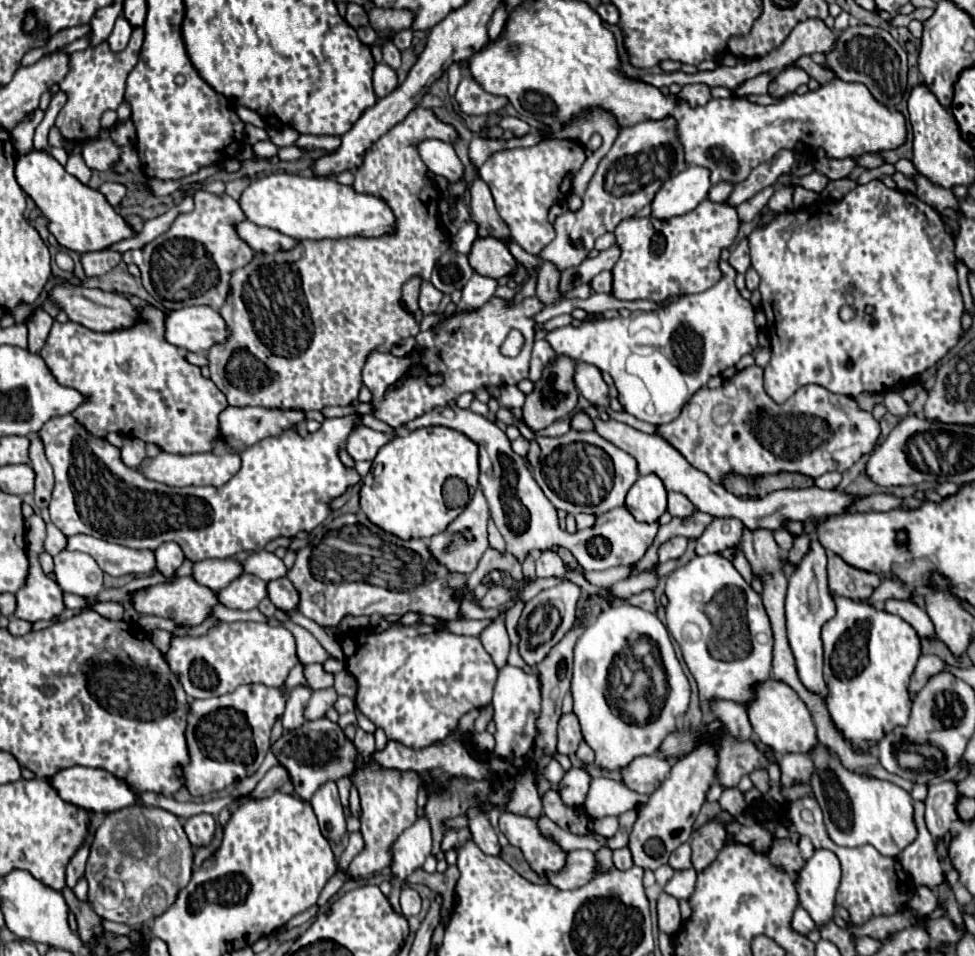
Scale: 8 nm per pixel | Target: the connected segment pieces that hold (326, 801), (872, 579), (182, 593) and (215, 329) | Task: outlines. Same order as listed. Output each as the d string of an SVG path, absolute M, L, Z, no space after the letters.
M327 782L325 786L321 786L311 798L311 806L319 820L321 834L329 842L339 844L341 838L347 836L347 822L345 822L343 806L339 802L339 792L335 782Z
M829 552L829 592L831 596L845 596L851 600L867 600L881 584L881 576L857 570L845 564L839 556Z
M191 576L189 578L177 578L173 584L157 584L151 586L147 590L141 590L135 598L133 598L133 606L139 614L151 614L151 616L161 616L161 618L169 618L173 620L177 626L199 626L201 622L205 622L213 608L219 604L217 592L197 584Z
M181 308L167 316L165 338L189 352L209 352L211 346L227 340L229 328L215 308Z

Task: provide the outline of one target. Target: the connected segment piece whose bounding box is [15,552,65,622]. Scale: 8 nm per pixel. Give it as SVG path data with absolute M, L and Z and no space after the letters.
M29 552L29 578L27 584L15 594L17 596L17 612L15 616L27 622L51 620L65 612L63 590L59 584L47 576L37 560L35 552Z

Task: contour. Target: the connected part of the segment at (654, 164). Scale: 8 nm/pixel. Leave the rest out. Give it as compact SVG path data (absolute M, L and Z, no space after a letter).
M671 118L661 122L647 120L631 128L623 128L607 156L599 162L599 168L583 196L583 206L555 218L555 240L551 240L551 244L539 252L539 258L555 264L559 272L577 268L583 260L587 260L595 240L601 234L615 228L621 220L635 216L653 200L655 192L671 176L671 172L675 176L685 168L687 164L683 162L683 148L675 140L675 122Z

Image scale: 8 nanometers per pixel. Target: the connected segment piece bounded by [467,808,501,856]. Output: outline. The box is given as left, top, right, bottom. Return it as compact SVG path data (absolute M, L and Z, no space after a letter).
M479 808L467 810L469 816L469 830L473 834L473 842L485 852L493 856L501 856L501 846L497 842L497 832L491 828L487 814L483 814Z

